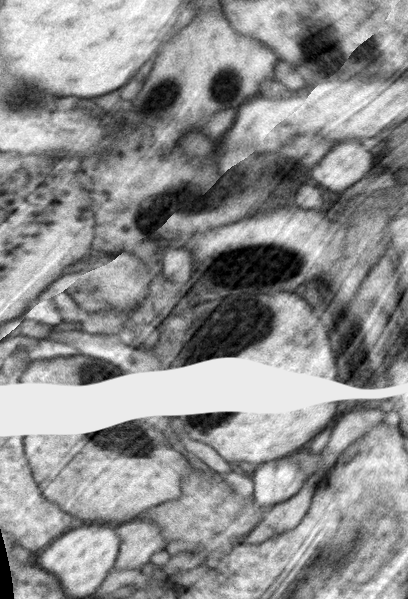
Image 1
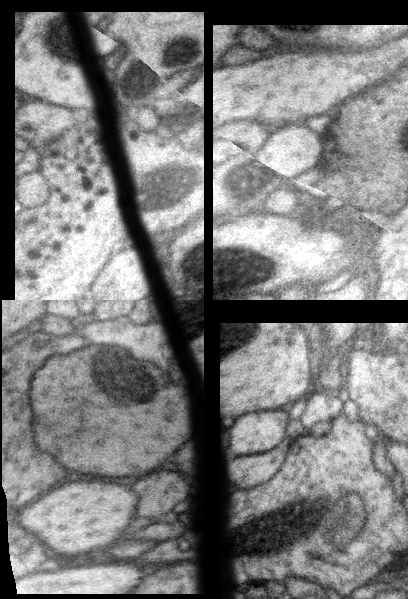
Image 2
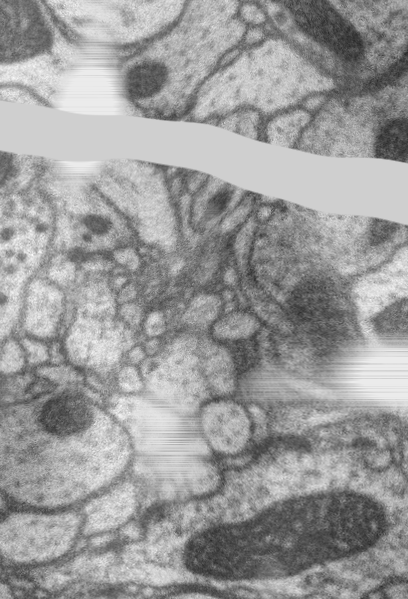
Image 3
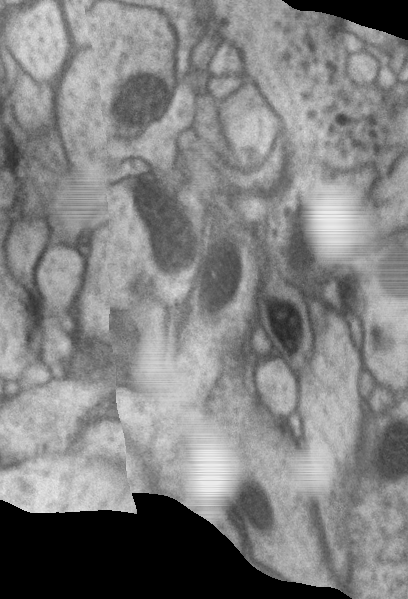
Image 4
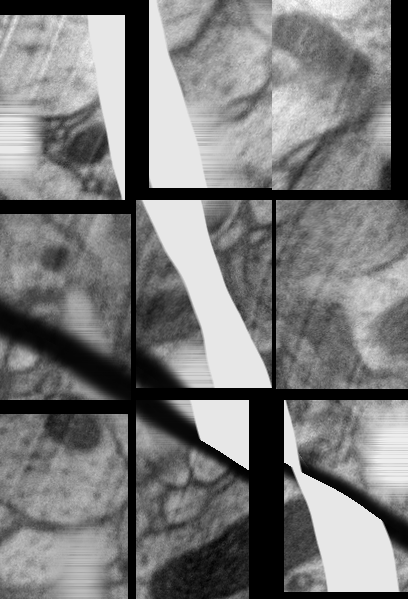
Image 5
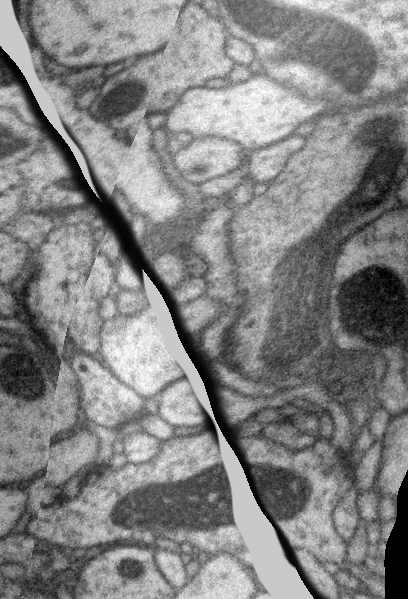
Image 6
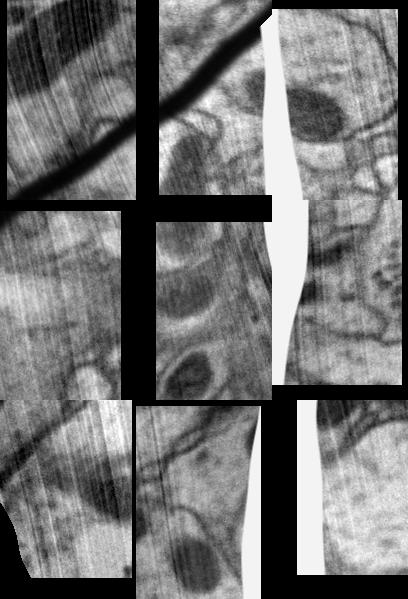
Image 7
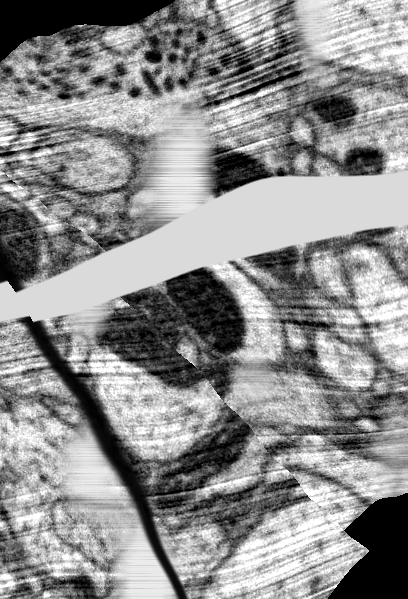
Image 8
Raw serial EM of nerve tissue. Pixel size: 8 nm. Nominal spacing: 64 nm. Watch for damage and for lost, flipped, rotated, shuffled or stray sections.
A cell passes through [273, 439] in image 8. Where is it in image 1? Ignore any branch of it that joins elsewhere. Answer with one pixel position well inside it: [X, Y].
[380, 286]

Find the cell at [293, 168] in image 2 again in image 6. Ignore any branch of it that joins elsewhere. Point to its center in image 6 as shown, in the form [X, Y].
[266, 162]

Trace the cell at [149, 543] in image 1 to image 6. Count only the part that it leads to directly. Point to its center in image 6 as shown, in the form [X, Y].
[56, 464]

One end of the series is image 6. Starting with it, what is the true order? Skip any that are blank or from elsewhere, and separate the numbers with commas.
6, 3, 5, 7, 4, 2, 1, 8

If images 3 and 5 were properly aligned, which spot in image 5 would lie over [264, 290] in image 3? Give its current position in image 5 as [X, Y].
[266, 310]

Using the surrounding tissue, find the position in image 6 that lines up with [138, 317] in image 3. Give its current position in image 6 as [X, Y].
[110, 256]

